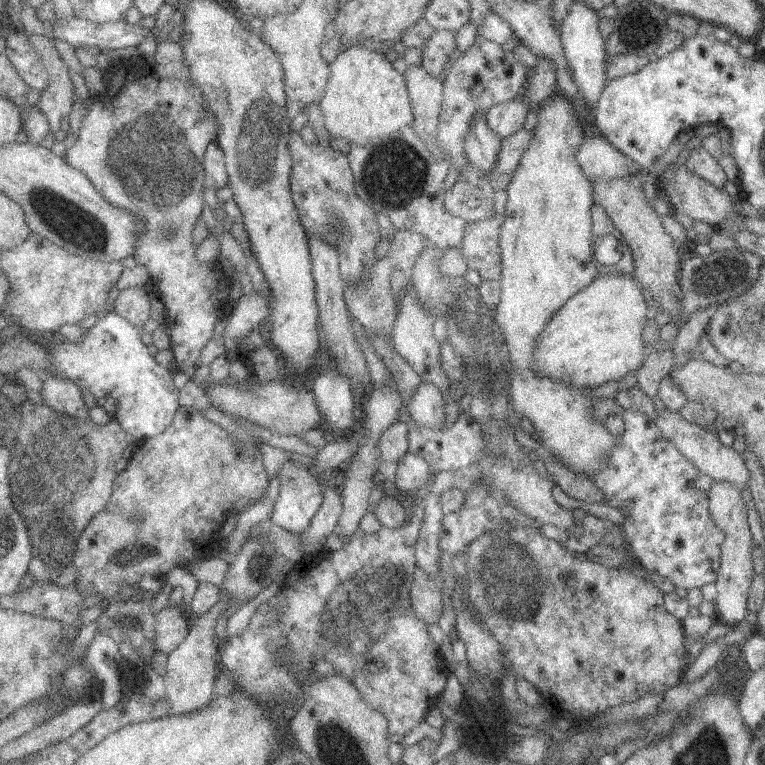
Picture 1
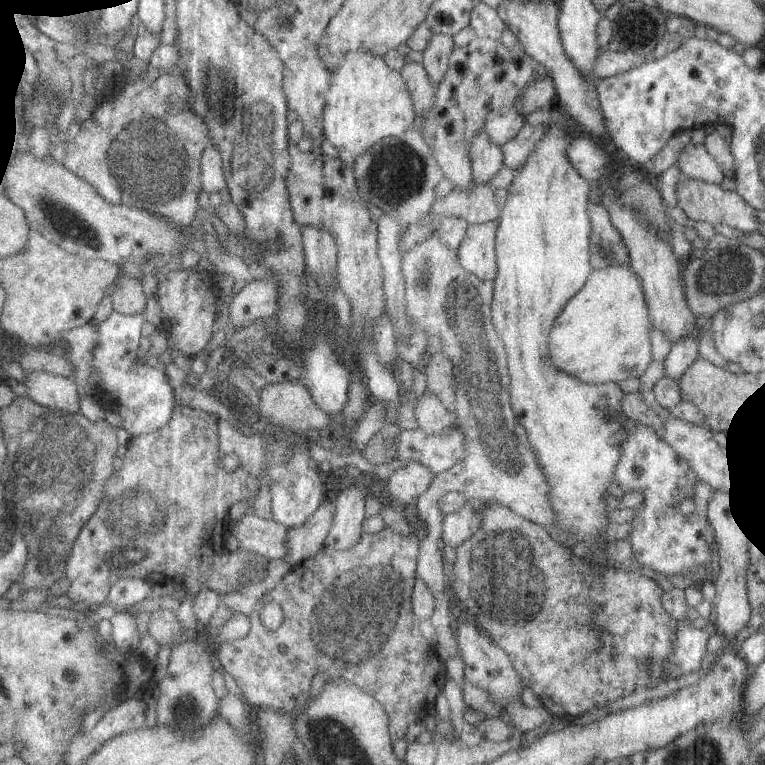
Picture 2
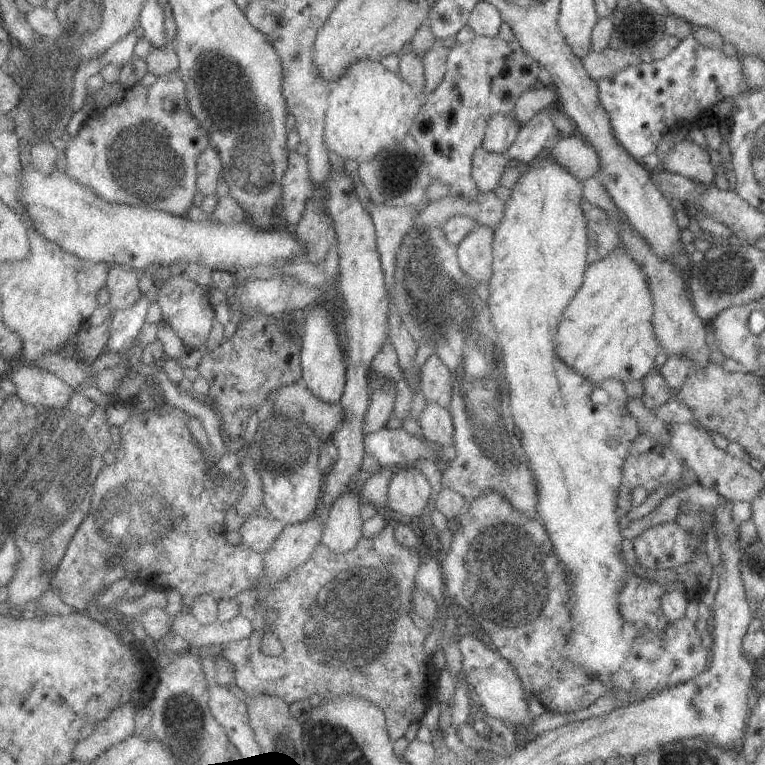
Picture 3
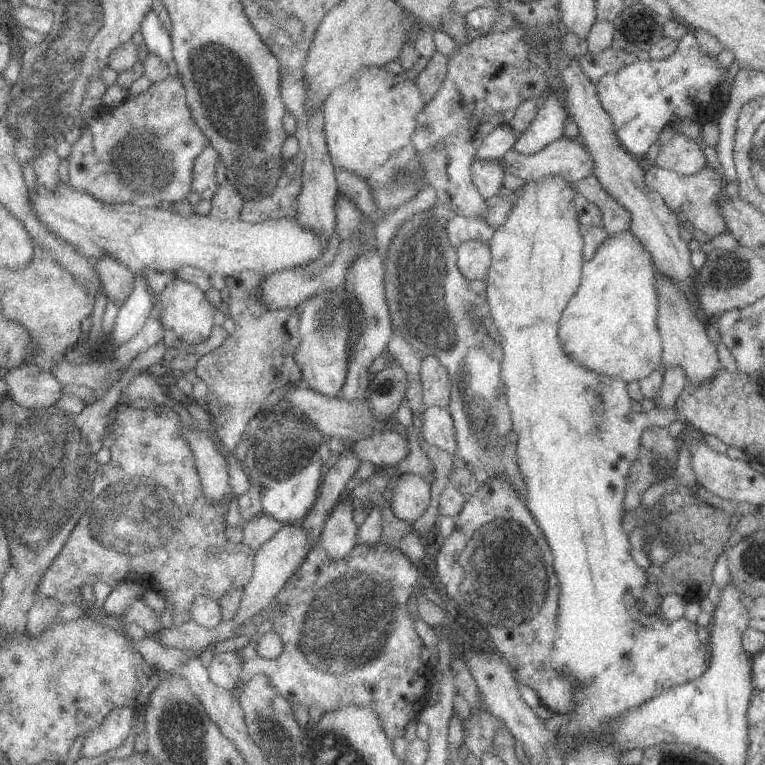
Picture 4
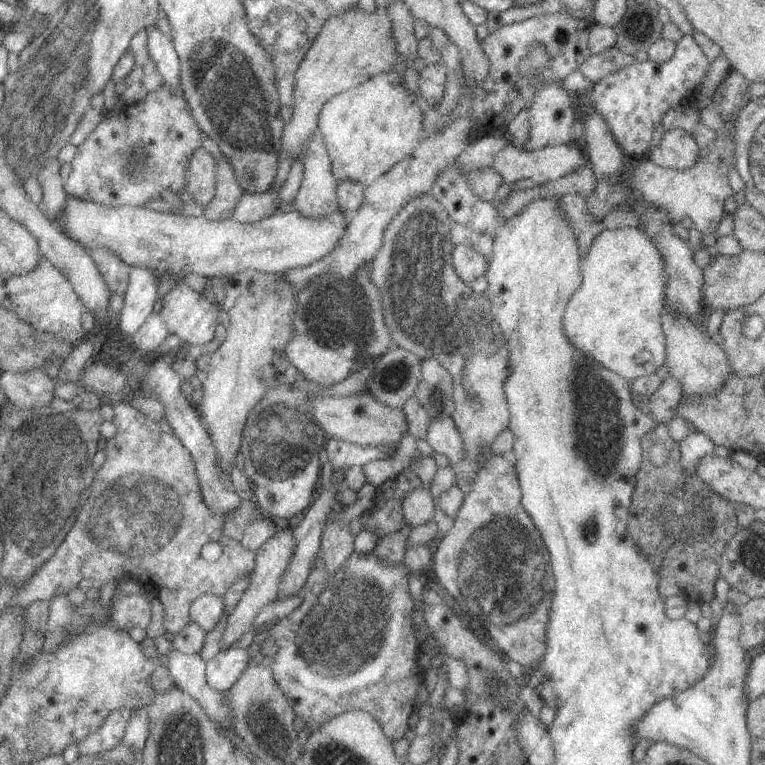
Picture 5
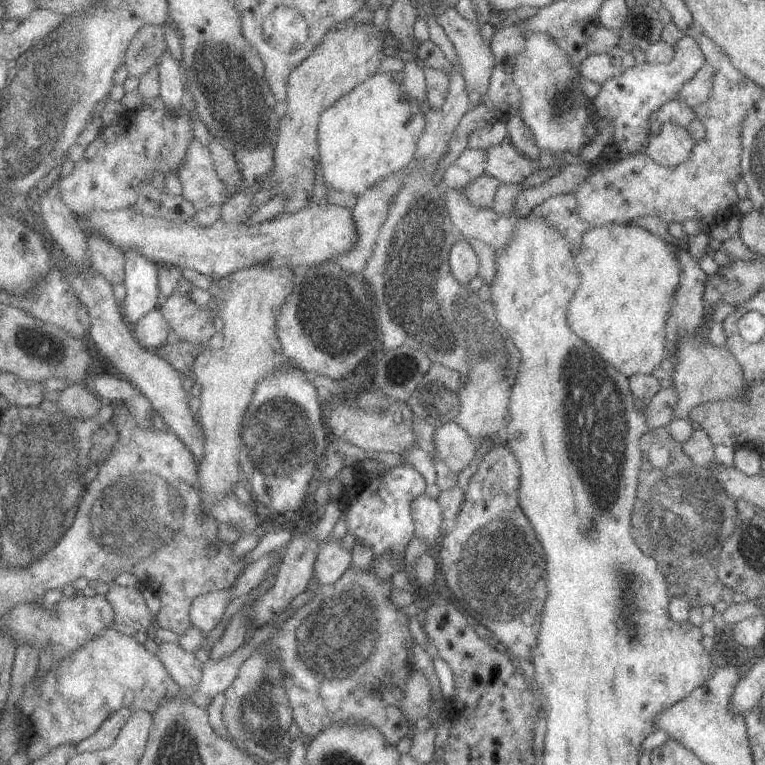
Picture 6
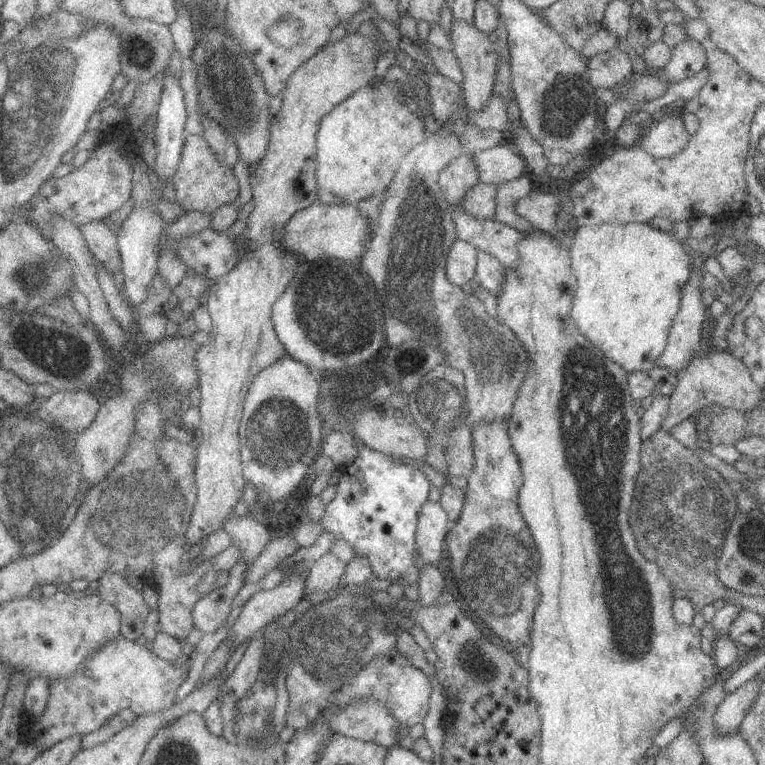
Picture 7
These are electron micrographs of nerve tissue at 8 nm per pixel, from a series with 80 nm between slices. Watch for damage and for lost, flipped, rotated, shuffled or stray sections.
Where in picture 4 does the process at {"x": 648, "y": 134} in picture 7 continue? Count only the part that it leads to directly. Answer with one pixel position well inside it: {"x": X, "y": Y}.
{"x": 682, "y": 155}

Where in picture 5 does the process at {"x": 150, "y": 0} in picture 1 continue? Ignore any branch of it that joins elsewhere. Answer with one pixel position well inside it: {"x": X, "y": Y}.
{"x": 163, "y": 49}

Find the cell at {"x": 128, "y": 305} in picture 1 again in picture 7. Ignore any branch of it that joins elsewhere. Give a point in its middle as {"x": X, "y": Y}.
{"x": 103, "y": 239}

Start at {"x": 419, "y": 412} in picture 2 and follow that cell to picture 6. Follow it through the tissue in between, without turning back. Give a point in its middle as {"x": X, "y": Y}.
{"x": 454, "y": 446}

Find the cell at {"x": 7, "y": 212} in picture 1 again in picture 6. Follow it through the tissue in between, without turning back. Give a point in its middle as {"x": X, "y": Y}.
{"x": 14, "y": 254}

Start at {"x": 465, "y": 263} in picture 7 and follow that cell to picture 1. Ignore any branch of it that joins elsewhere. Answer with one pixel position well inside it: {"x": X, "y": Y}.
{"x": 480, "y": 244}

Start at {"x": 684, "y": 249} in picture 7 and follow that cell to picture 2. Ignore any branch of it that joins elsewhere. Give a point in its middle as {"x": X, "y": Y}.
{"x": 603, "y": 335}

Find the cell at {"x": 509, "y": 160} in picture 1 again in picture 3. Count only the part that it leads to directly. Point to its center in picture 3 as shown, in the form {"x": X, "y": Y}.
{"x": 539, "y": 131}

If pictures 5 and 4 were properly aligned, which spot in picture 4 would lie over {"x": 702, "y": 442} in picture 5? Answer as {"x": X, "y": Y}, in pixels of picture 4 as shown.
{"x": 702, "y": 442}

